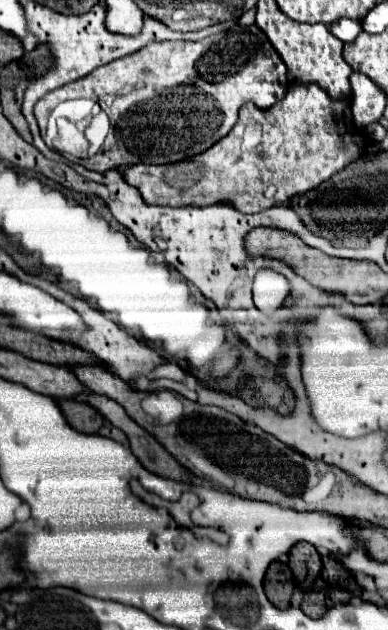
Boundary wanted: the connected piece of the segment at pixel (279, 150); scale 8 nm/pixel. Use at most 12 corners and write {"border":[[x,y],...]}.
{"border":[[290,86],[208,152],[136,164],[146,204],[286,204],[362,156],[346,102]]}

